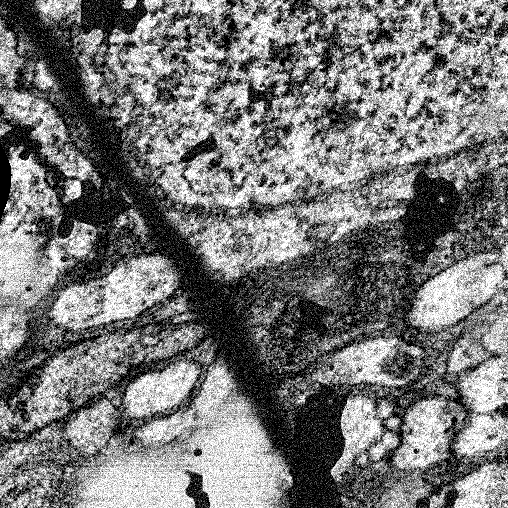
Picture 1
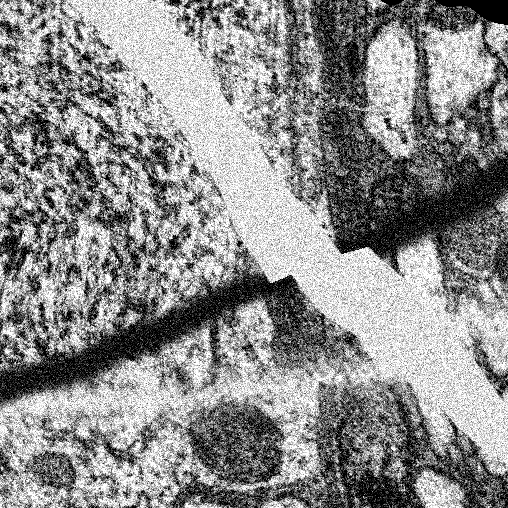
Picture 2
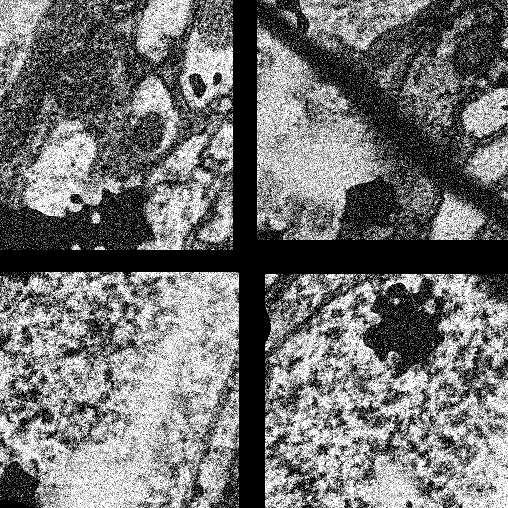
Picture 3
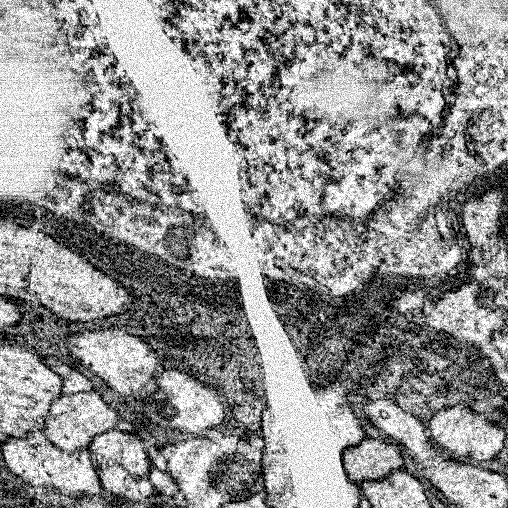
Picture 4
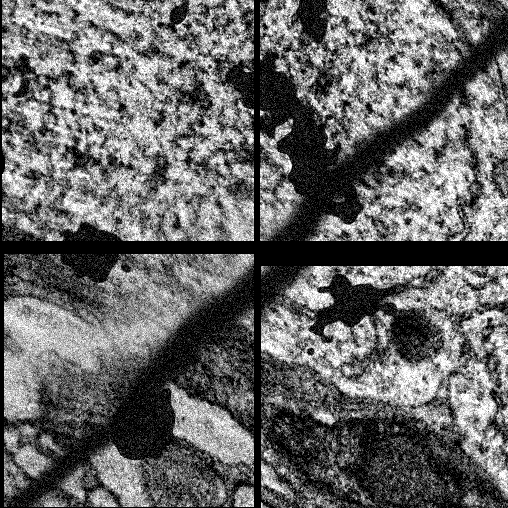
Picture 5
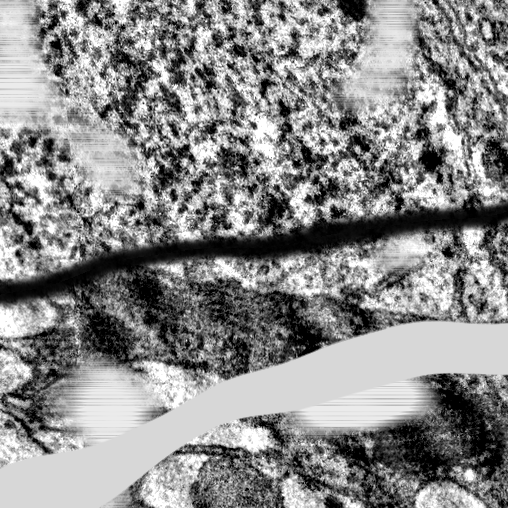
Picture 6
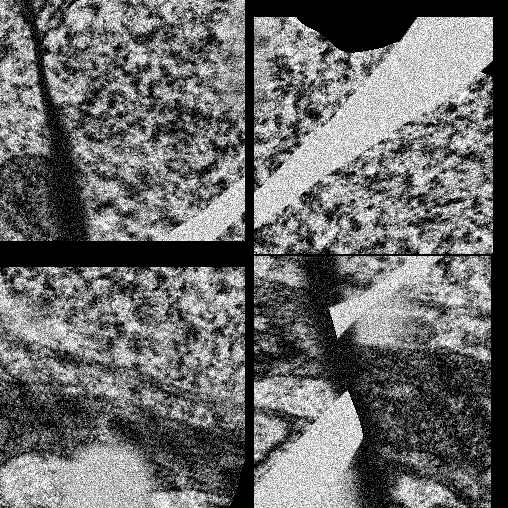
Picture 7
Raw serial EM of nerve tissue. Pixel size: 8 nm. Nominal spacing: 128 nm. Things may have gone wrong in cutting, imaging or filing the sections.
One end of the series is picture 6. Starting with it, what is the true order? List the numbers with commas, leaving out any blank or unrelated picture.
6, 5, 2, 3, 7, 1, 4

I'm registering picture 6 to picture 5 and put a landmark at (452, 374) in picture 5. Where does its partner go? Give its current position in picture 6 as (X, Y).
(474, 278)

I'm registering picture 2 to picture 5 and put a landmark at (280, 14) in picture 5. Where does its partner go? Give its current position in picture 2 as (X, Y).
(0, 186)

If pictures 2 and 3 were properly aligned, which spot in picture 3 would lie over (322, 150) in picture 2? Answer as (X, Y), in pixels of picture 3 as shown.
(3, 123)

